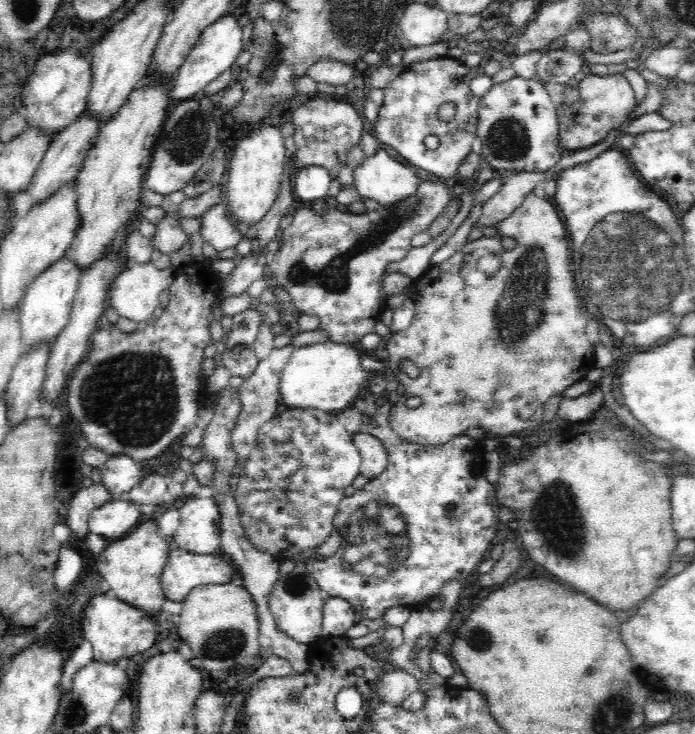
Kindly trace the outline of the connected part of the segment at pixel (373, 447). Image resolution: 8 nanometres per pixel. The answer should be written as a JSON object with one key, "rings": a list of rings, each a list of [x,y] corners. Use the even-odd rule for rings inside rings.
{"rings":[[[366,432],[353,435],[352,442],[361,456],[359,474],[368,481],[378,479],[387,467],[387,450],[381,440]]]}

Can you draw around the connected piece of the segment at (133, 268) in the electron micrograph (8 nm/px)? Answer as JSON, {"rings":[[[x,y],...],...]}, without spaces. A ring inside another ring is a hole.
{"rings":[[[129,263],[110,284],[108,306],[113,308],[119,317],[137,322],[140,327],[144,326],[145,322],[159,313],[158,296],[172,284],[176,270],[173,265],[160,270],[152,263],[145,265]]]}

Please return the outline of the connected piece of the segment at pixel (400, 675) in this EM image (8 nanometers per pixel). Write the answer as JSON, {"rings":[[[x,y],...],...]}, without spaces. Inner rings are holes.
{"rings":[[[395,669],[382,675],[378,682],[378,694],[382,701],[398,706],[404,698],[418,691],[414,675]]]}

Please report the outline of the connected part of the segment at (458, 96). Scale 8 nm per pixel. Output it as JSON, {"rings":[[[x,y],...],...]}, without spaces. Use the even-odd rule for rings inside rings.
{"rings":[[[442,57],[430,59],[421,63],[413,64],[410,68],[401,73],[395,80],[392,80],[384,89],[383,103],[378,111],[375,124],[369,126],[380,143],[392,146],[396,152],[422,170],[422,174],[433,175],[435,180],[448,183],[457,180],[457,171],[462,162],[476,150],[476,122],[478,119],[479,98],[470,90],[471,81],[477,76],[477,67],[469,68],[461,59]],[[446,103],[454,103],[456,114],[452,120],[444,121],[438,118],[438,109]],[[426,136],[436,136],[439,145],[436,150],[428,150],[424,145]]]}

